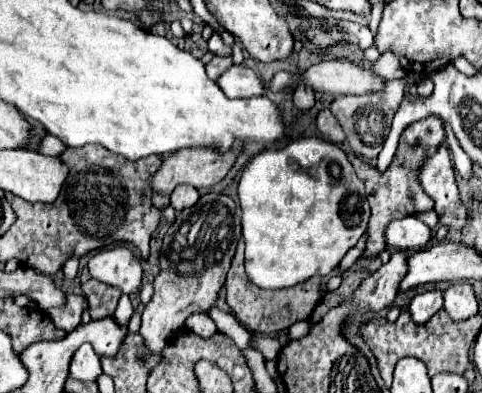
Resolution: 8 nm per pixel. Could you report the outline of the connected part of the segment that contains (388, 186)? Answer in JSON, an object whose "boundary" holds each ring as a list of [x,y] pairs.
{"boundary":[[[427,117],[425,121],[417,121],[417,123],[409,125],[409,129],[405,129],[401,135],[399,149],[393,157],[393,165],[389,165],[383,173],[375,165],[353,155],[353,152],[346,152],[349,161],[357,171],[357,175],[365,181],[367,199],[371,205],[371,219],[369,219],[367,243],[365,243],[363,257],[375,257],[387,249],[385,229],[389,227],[391,221],[433,209],[433,199],[423,191],[423,187],[419,183],[419,173],[421,173],[425,159],[439,149],[443,139],[445,139],[445,127],[443,127],[443,121],[439,117]]]}

